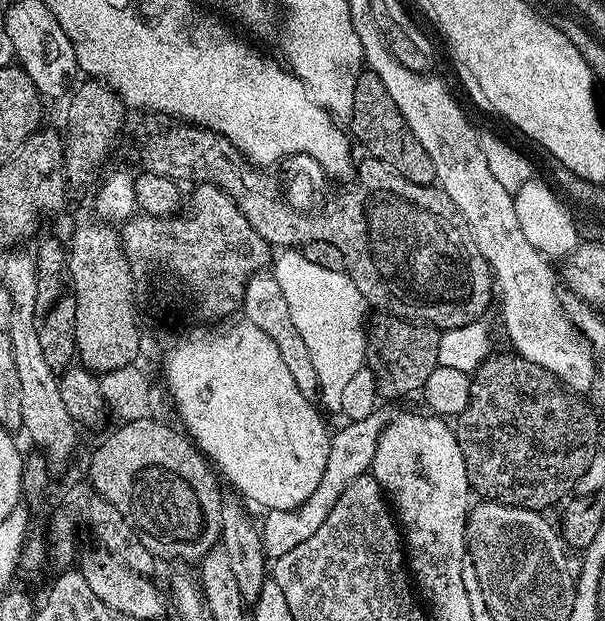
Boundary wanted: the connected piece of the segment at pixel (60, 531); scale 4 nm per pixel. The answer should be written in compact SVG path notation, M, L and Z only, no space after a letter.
M83 479L77 485L69 486L61 503L56 507L49 521L49 535L47 534L47 557L48 560L58 566L59 569L70 568L77 559L75 553L75 516L85 517L92 531L99 539L98 543L104 550L109 551L117 559L123 561L129 568L135 569L140 575L152 576L157 561L155 556L140 541L139 535L135 533L134 527L123 517L115 505L107 502L88 480Z

